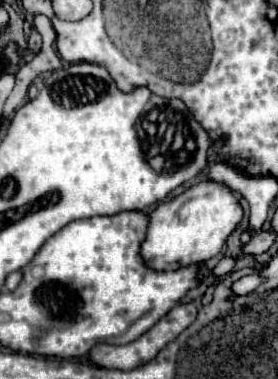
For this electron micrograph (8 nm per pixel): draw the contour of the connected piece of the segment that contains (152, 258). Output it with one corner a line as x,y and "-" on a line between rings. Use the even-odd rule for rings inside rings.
203,181
149,213
147,235
141,243
141,259
157,271
173,271
185,265
205,263
221,251
227,237
241,223
241,217
243,209
229,187
215,181

